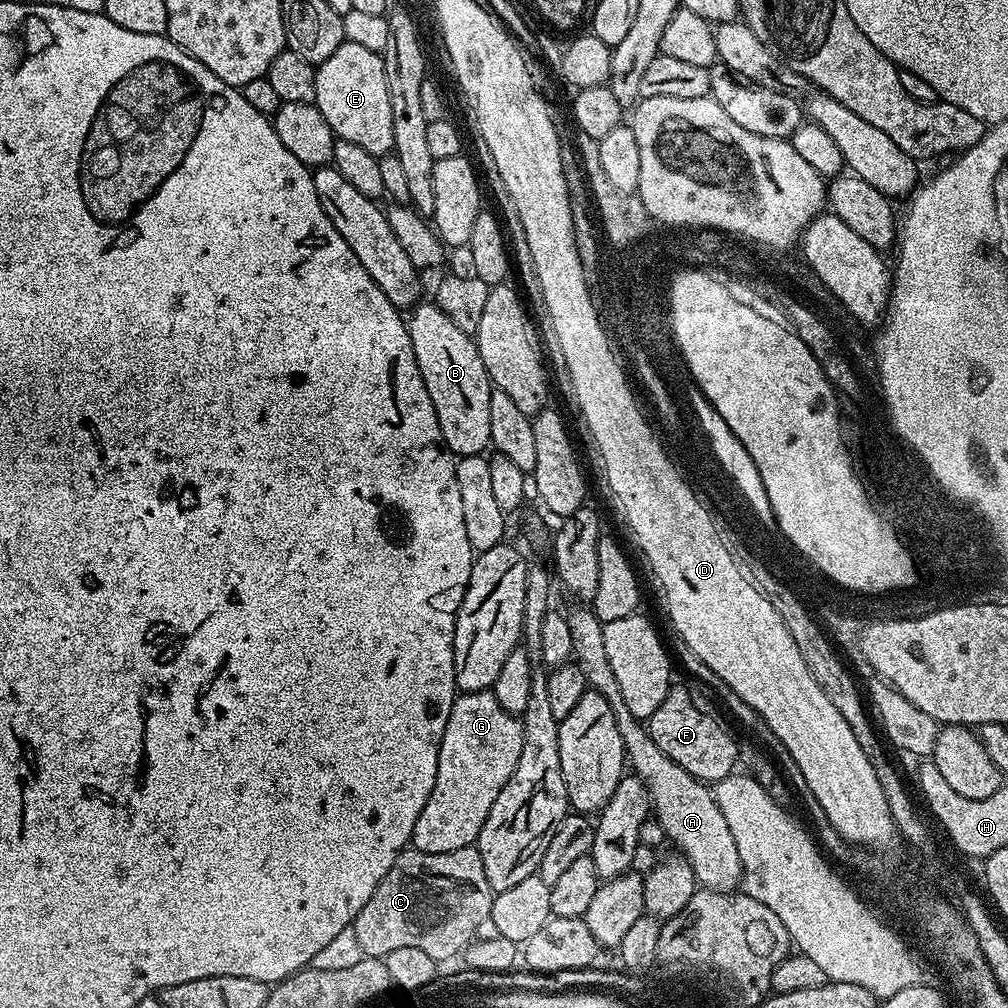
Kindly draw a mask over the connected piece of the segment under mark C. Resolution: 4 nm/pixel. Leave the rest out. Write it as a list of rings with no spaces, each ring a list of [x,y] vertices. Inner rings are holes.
[[[474,846],[462,850],[450,850],[446,854],[420,852],[414,847],[400,853],[400,857],[390,866],[386,878],[374,890],[370,902],[362,906],[357,914],[354,927],[358,934],[358,944],[365,956],[383,958],[390,950],[399,950],[401,946],[414,946],[426,950],[430,958],[444,962],[451,956],[465,951],[468,945],[477,939],[484,920],[492,915],[492,887],[486,878],[486,866],[482,866],[482,854]]]

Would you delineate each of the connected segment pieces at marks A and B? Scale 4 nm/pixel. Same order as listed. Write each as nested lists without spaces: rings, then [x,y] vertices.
[[[580,606],[567,619],[573,642],[571,659],[582,670],[589,689],[602,694],[602,698],[610,702],[610,710],[614,710],[614,722],[618,722],[618,734],[622,734],[627,763],[631,771],[644,781],[651,811],[662,826],[665,837],[669,841],[673,840],[680,847],[677,848],[679,855],[690,862],[697,885],[712,888],[715,892],[737,891],[742,884],[744,867],[738,858],[734,834],[730,834],[730,825],[718,806],[713,789],[705,781],[697,780],[682,770],[678,762],[662,754],[662,750],[654,746],[647,727],[637,716],[630,714],[630,706],[626,706],[626,698],[622,698],[622,690],[618,690],[618,678],[614,678],[614,670],[606,654],[606,641],[602,639],[604,621],[598,619],[588,606]]]
[[[417,303],[411,309],[406,323],[422,382],[426,382],[426,394],[430,394],[430,402],[434,402],[438,414],[444,447],[457,458],[481,455],[484,447],[487,449],[492,443],[490,398],[494,391],[493,382],[486,374],[486,366],[482,366],[475,339],[454,326],[436,303],[424,303]]]

